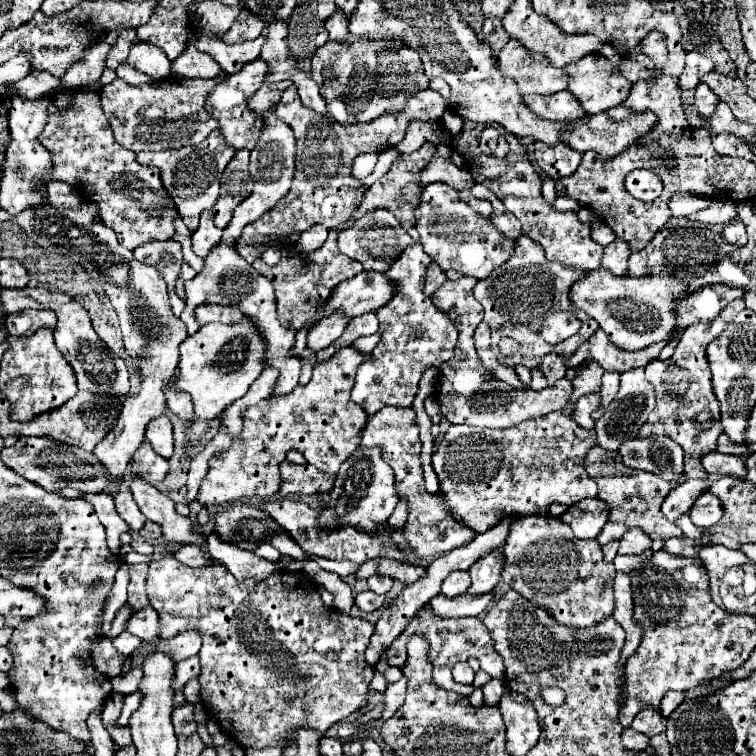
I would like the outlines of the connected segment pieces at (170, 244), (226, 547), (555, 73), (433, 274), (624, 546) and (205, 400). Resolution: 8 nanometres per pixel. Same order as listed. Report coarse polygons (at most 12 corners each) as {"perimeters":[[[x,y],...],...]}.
{"perimeters":[[[177,240],[145,242],[133,250],[139,262],[155,266],[167,282],[173,314],[185,308],[175,294],[183,262]],[[207,536],[209,554],[239,580],[259,582],[279,570],[215,536]],[[513,40],[497,66],[521,94],[567,88],[565,70]],[[429,264],[424,293],[431,296],[447,278],[435,264]],[[627,530],[619,554],[643,554],[651,538],[643,530]],[[249,318],[205,324],[179,346],[193,400],[185,450],[261,374]]]}

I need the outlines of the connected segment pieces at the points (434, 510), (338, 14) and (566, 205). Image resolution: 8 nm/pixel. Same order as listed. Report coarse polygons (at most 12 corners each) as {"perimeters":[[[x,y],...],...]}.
{"perimeters":[[[385,406],[361,430],[381,448],[399,500],[405,542],[433,558],[471,542],[441,494],[425,490],[413,408]],[[341,10],[325,22],[333,42],[349,40],[349,20]],[[561,198],[553,202],[559,212],[581,210],[581,204],[575,200]]]}

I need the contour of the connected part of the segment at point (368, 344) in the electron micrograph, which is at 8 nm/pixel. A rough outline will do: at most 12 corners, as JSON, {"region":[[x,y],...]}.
{"region":[[379,333],[365,338],[357,338],[351,348],[363,354],[373,352],[380,342]]}

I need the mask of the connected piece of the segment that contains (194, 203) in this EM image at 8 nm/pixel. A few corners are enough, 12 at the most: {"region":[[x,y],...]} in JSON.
{"region":[[213,130],[197,146],[137,152],[157,166],[193,232],[215,206],[235,150]]}

